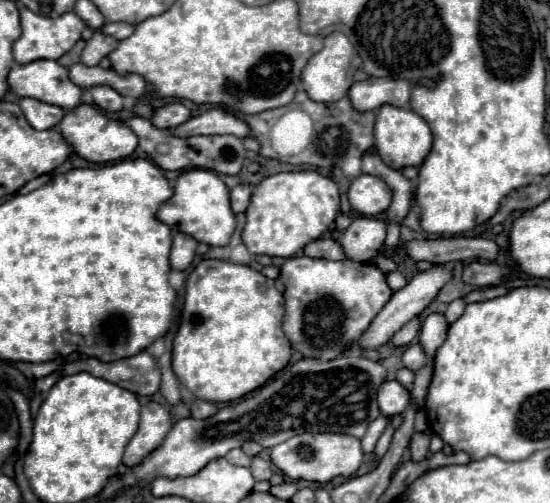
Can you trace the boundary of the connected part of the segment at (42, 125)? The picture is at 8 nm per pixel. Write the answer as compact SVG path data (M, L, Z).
M22 98L20 108L24 110L24 116L32 124L32 128L36 128L36 130L54 128L64 116L62 108L46 104L46 102L40 102L40 100L34 100L34 98Z

